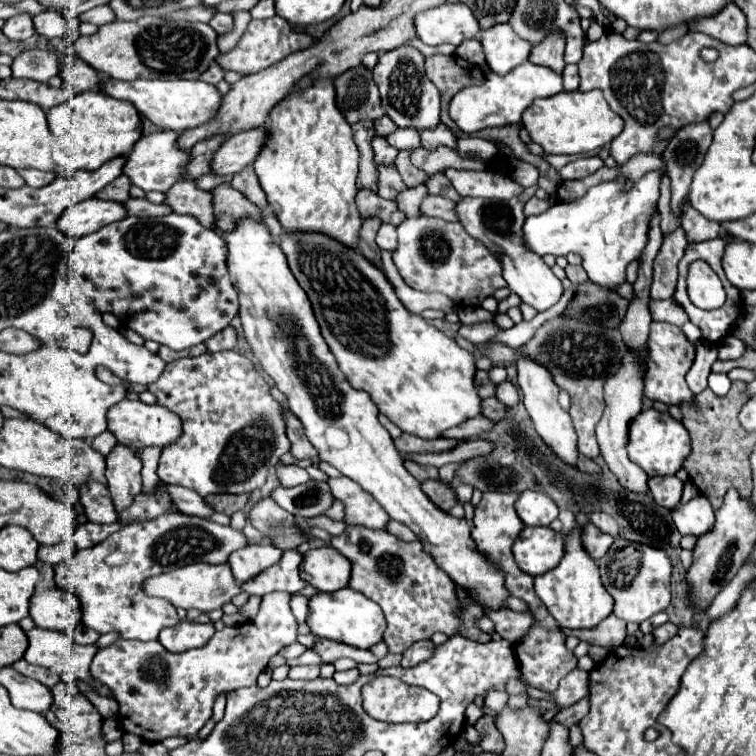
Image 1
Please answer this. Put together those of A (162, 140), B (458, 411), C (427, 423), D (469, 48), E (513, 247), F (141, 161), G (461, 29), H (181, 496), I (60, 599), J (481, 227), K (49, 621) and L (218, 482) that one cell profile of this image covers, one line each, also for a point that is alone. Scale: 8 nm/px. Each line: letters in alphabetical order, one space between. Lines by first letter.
A F
B C
D
E J
G
H
I K
L

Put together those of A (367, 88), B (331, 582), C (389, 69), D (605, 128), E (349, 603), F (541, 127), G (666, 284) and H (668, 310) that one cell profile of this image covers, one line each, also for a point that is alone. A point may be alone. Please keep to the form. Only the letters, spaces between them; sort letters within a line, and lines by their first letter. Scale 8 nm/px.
A
B
C
D F
E
G
H

